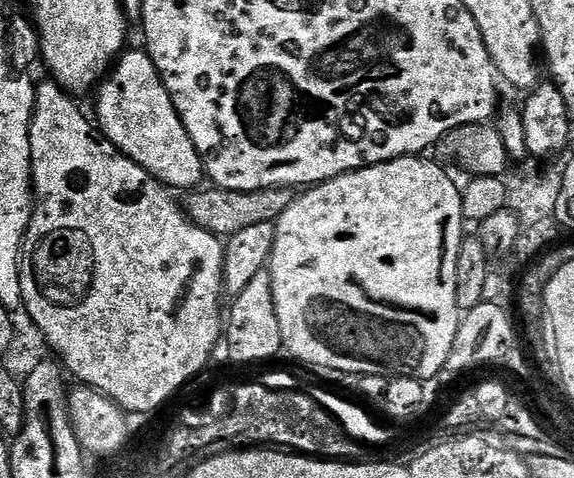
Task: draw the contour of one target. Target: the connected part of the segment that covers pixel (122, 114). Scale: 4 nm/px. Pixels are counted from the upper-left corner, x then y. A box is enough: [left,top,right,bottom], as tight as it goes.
[94,48,205,191]

